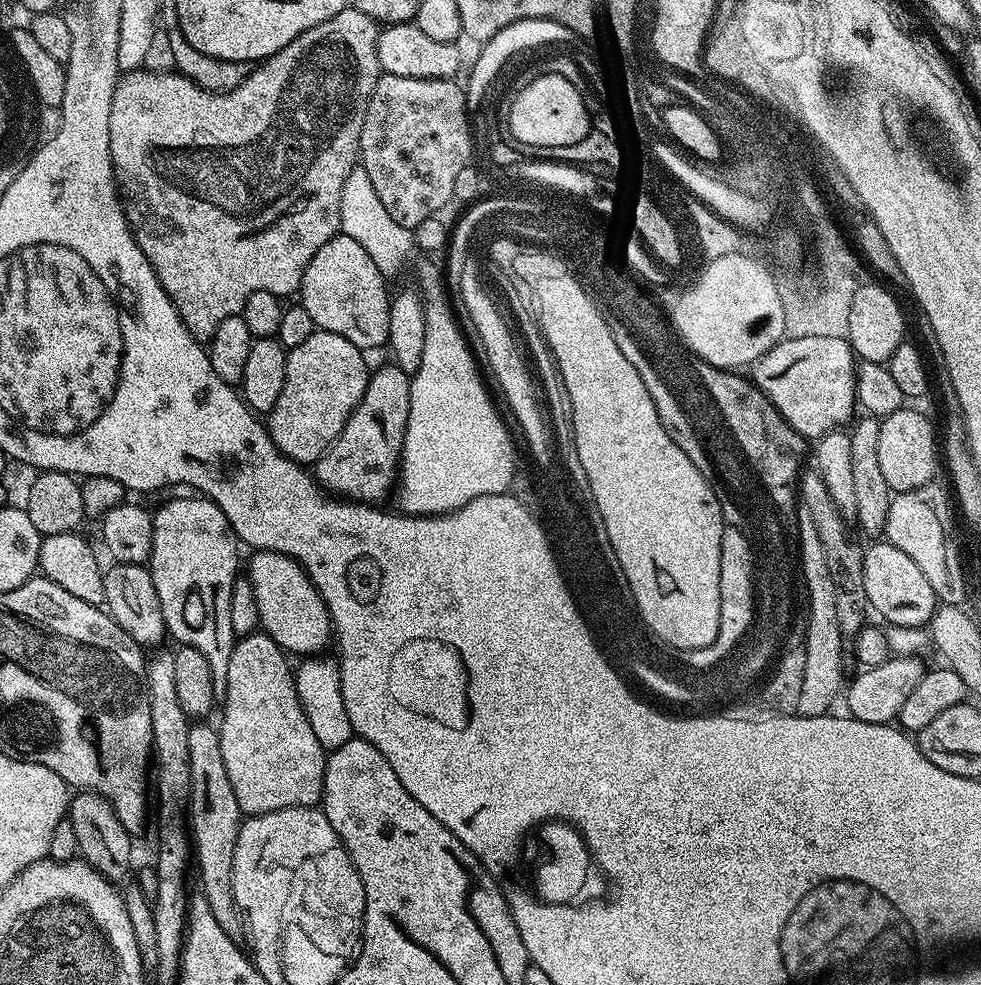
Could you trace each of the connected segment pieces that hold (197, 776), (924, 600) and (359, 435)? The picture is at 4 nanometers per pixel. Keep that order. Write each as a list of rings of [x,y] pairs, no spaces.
[[[196,722],[188,730],[190,746],[190,794],[188,795],[188,826],[190,843],[194,849],[194,864],[200,867],[199,891],[210,902],[210,914],[218,921],[218,926],[226,934],[235,937],[241,931],[242,917],[234,902],[232,889],[232,867],[234,848],[238,842],[242,813],[238,798],[234,798],[234,788],[226,774],[226,762],[222,762],[220,733],[208,722]]]
[[[887,542],[864,548],[862,582],[866,586],[866,598],[871,611],[885,616],[892,626],[916,628],[927,625],[938,607],[938,598],[930,582],[926,582],[926,574],[914,566],[914,558],[910,558],[910,554],[902,554],[898,546]]]
[[[394,362],[371,373],[368,385],[342,434],[314,465],[314,479],[325,492],[353,502],[375,505],[391,493],[398,476],[400,451],[410,410],[410,376]]]

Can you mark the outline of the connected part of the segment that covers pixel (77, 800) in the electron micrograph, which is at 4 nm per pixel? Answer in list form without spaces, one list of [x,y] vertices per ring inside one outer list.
[[[80,790],[68,801],[66,818],[74,826],[77,853],[82,857],[83,863],[89,864],[95,872],[100,872],[105,880],[111,882],[123,881],[128,867],[132,864],[133,837],[118,822],[114,814],[114,806],[102,794]]]

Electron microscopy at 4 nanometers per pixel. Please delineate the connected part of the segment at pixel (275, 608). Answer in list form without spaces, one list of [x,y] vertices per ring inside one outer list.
[[[256,550],[251,555],[246,578],[254,590],[262,631],[274,638],[276,645],[283,648],[285,653],[297,652],[300,658],[312,658],[320,654],[333,639],[332,618],[303,566],[281,552]]]

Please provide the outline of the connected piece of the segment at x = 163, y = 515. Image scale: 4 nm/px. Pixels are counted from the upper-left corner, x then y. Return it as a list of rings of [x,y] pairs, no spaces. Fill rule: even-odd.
[[[196,498],[200,500],[168,500],[160,509],[155,509],[152,525],[154,526],[154,538],[152,539],[152,558],[150,561],[150,571],[152,573],[152,581],[154,582],[154,590],[158,594],[158,602],[162,606],[162,618],[164,626],[169,637],[176,639],[177,645],[186,647],[194,647],[199,653],[206,658],[207,665],[210,666],[210,673],[213,675],[213,690],[216,694],[223,693],[226,686],[226,670],[230,666],[230,654],[234,637],[232,635],[232,627],[230,626],[230,594],[234,582],[238,578],[236,572],[236,548],[238,549],[238,541],[235,532],[232,531],[230,522],[226,518],[226,514],[217,506],[213,500],[207,498]]]

